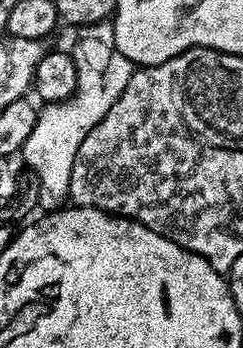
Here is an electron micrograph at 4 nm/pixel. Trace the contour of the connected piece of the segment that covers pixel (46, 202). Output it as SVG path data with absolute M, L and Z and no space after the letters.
M109 22L87 25L80 29L81 37L77 45L71 48L71 55L77 67L77 90L69 95L68 100L61 100L57 104L45 104L38 111L35 130L31 130L27 142L21 147L20 159L25 159L24 167L39 178L38 205L45 210L56 210L66 203L71 182L71 170L75 166L75 154L79 154L79 146L83 146L83 138L91 134L99 126L99 122L119 102L119 94L127 90L127 82L133 76L135 65L127 56L119 54L119 46L115 46L113 25Z

